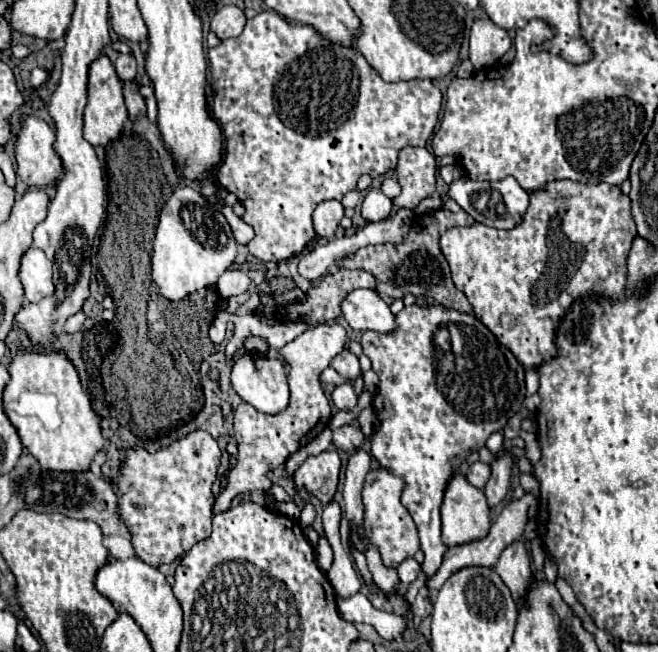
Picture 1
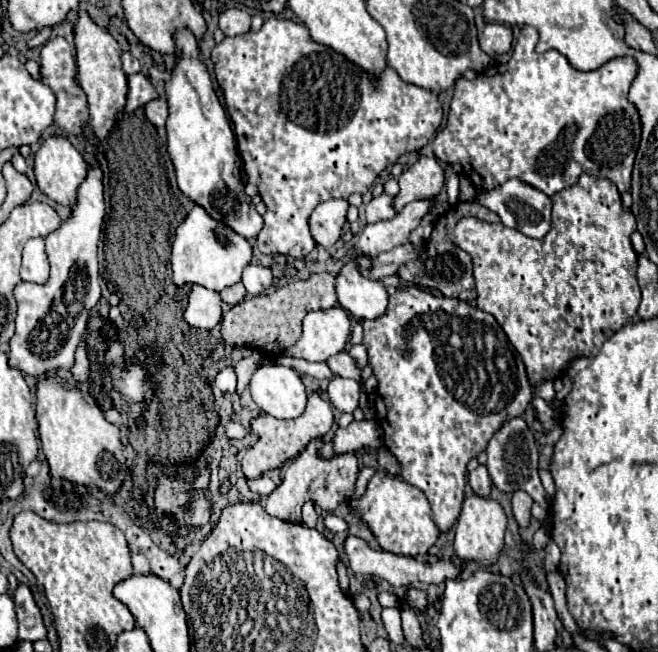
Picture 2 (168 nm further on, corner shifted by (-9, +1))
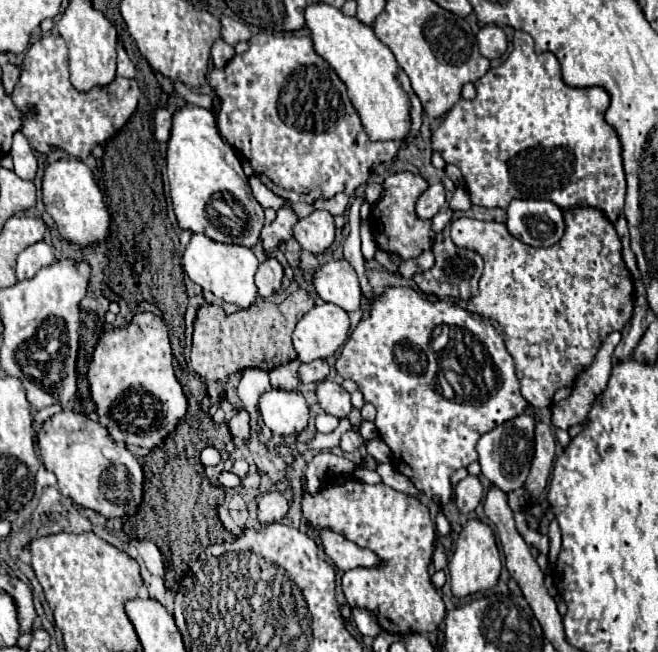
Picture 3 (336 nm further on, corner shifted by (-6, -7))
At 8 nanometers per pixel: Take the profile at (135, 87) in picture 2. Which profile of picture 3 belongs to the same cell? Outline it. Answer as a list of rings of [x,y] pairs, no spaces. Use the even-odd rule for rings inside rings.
[[[43,36],[39,42],[35,42],[27,50],[27,56],[25,56],[21,68],[23,68],[23,72],[21,72],[21,78],[19,78],[19,82],[17,82],[11,98],[13,98],[15,106],[19,110],[23,110],[23,112],[27,110],[29,104],[35,104],[35,108],[37,108],[35,116],[25,114],[25,118],[23,118],[23,130],[21,130],[25,134],[25,138],[29,140],[29,144],[37,152],[47,152],[49,146],[55,146],[55,148],[61,148],[61,150],[69,152],[71,156],[75,156],[79,160],[85,160],[91,154],[91,148],[95,144],[103,144],[111,134],[115,134],[129,120],[129,116],[135,112],[139,96],[141,96],[141,90],[139,90],[137,82],[129,80],[129,78],[121,78],[121,76],[117,76],[109,86],[95,88],[95,94],[77,92],[71,86],[71,82],[69,82],[67,46],[65,46],[65,40],[61,36]]]

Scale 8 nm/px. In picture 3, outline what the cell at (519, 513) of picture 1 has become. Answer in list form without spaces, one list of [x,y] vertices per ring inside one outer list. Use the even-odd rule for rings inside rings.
[[[321,530],[321,540],[327,556],[335,562],[335,566],[343,572],[353,570],[353,568],[379,568],[381,558],[373,554],[367,548],[359,548],[355,542],[347,540],[345,536],[331,532],[331,530]]]

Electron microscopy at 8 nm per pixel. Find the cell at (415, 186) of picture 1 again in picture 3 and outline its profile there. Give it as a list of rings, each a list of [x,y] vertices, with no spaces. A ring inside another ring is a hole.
[[[411,172],[391,174],[383,182],[383,188],[385,188],[383,198],[377,204],[373,204],[371,218],[369,218],[375,242],[381,250],[395,252],[403,260],[407,260],[407,258],[419,256],[423,250],[429,250],[433,246],[435,234],[431,230],[431,224],[427,220],[419,220],[415,214],[415,202],[427,190],[427,186],[429,186],[429,182],[423,176],[417,176]]]

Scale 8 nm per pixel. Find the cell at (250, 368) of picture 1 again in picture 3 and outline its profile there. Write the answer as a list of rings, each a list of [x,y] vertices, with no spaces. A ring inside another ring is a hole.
[[[271,388],[259,396],[265,426],[279,436],[297,436],[309,422],[309,408],[301,392]]]

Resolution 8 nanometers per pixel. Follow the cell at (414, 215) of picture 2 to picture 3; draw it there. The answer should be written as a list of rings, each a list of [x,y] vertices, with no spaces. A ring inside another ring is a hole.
[[[431,184],[421,194],[421,198],[417,200],[415,212],[417,212],[417,216],[421,220],[431,220],[441,210],[443,204],[445,204],[445,188],[443,188],[443,184]]]

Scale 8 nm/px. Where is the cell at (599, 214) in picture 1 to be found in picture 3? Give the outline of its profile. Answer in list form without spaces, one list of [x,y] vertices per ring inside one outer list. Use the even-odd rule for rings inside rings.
[[[591,206],[569,208],[563,210],[563,214],[565,234],[557,244],[549,248],[525,246],[507,232],[505,224],[499,222],[457,218],[451,224],[453,244],[481,254],[485,262],[479,280],[479,294],[469,300],[467,310],[501,324],[505,346],[515,362],[521,394],[535,408],[549,408],[553,404],[555,390],[573,386],[575,378],[595,360],[595,354],[601,348],[603,340],[611,332],[623,330],[623,326],[629,322],[635,302],[633,278],[623,262],[621,240],[609,218],[601,210]]]

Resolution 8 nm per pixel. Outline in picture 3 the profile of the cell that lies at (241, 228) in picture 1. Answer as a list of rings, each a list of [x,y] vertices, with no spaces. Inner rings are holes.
[[[185,104],[173,112],[171,138],[167,142],[167,176],[181,228],[205,232],[205,236],[225,244],[251,248],[259,242],[259,232],[265,224],[263,208],[251,194],[235,150],[219,134],[211,110]]]

